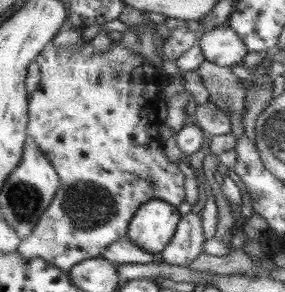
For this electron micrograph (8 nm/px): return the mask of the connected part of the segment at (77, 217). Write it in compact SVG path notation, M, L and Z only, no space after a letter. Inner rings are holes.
M113 42L109 50L97 50L81 43L68 49L55 47L51 43L36 58L40 67L40 84L30 93L27 133L53 164L60 186L33 231L21 240L16 250L25 261L41 258L49 265L70 270L81 261L100 258L103 249L115 240L125 238L130 221L144 203L153 199L174 206L183 203L185 176L175 163L169 161L162 149L158 115L162 100L161 84L153 81L155 67L147 63L145 57L132 53L120 42Z

